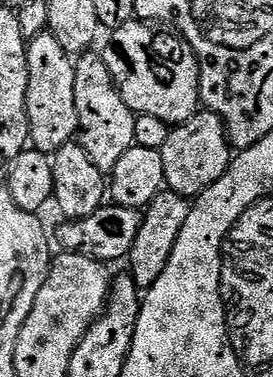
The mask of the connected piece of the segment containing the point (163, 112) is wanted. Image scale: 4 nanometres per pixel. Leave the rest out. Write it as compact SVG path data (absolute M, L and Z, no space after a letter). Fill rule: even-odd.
M134 18L116 29L117 48L125 59L125 69L122 70L121 76L119 72L119 87L134 112L146 112L146 117L181 126L192 120L199 111L197 103L201 100L201 64L197 61L191 45L184 44L177 36L164 36L157 28L160 27Z

